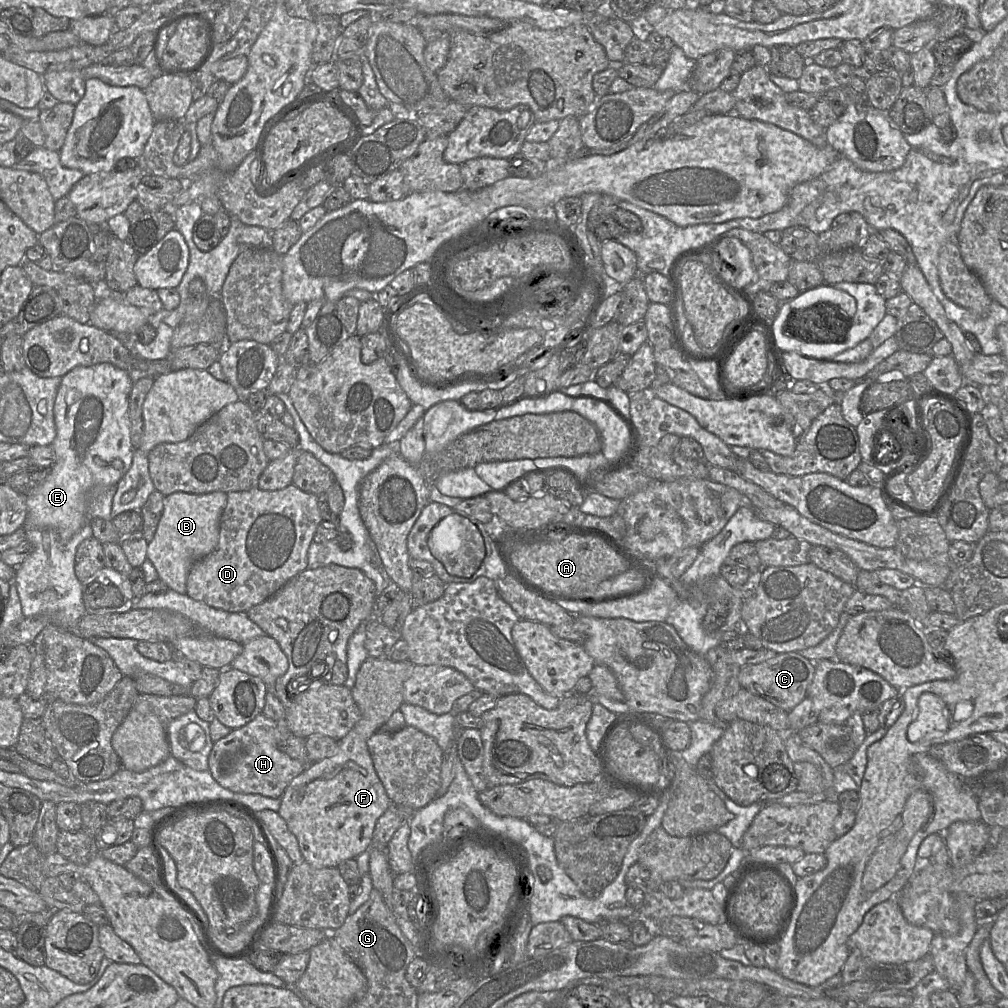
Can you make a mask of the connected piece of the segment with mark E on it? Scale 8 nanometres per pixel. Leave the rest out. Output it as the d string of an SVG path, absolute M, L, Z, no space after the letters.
M110 363L77 366L62 377L55 404L56 437L52 447L56 460L48 475L26 495L27 516L24 529L54 531L61 542L69 541L87 522L87 494L96 487L117 485L130 469L135 451L131 441L129 397L133 387L130 374Z

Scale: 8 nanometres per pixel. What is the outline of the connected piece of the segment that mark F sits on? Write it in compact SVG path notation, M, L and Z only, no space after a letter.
M368 656L357 673L355 685L351 688L353 699L360 710L360 719L347 735L338 741L335 755L310 763L290 782L281 796L278 813L285 820L289 831L297 838L303 859L311 867L337 867L341 862L355 859L370 849L376 822L388 809L391 801L376 773L367 741L399 710L404 702L403 685L411 676L414 666L409 660L395 662L390 658Z

